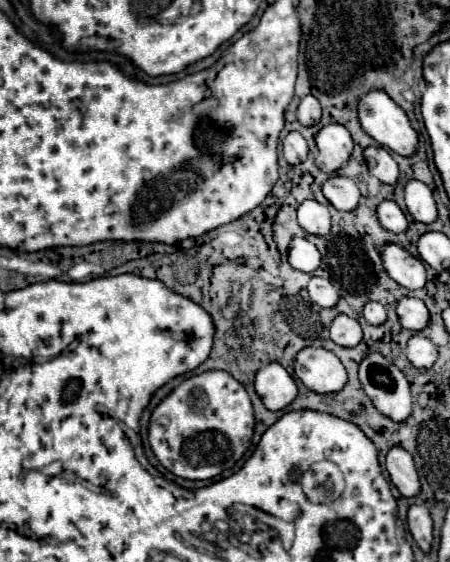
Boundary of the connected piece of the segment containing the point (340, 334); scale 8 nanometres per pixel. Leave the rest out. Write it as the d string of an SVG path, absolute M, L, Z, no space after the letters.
M337 315L331 325L331 339L341 347L357 347L363 339L361 325L353 317Z

